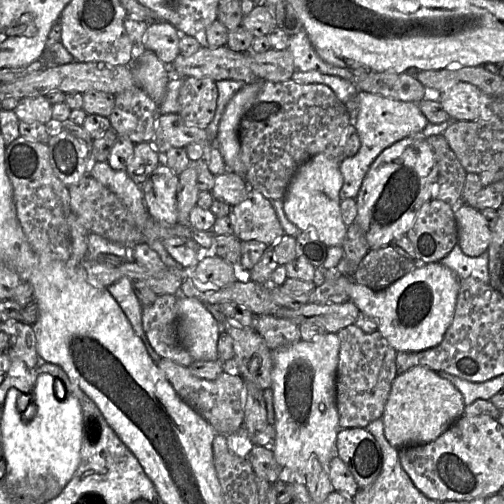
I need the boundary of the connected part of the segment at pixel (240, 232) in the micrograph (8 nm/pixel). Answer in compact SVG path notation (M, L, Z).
M249 189L245 199L231 208L230 217L233 224L233 234L241 242L255 240L272 246L285 234L271 200L254 189Z

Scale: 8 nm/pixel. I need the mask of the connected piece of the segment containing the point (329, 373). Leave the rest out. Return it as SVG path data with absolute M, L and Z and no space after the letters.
M328 332L321 335L317 340L312 341L300 340L299 342L292 344L290 346L279 348L277 350L272 351L273 368L271 372L271 381L272 381L271 390L273 391L273 401L275 410L275 423L273 426L276 431L276 437L274 444L272 444L271 449L274 453L276 461L283 468L289 468L293 471L303 473L307 461L312 456L315 456L324 467L328 467L330 461L334 457L338 456L336 439L339 430L342 429L339 426L339 416L336 405L336 371L338 365L338 353L339 353L338 336L336 333L328 333Z

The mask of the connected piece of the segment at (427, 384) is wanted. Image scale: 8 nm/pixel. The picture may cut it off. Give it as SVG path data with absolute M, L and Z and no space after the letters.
M415 366L397 375L392 382L382 415L384 435L388 442L397 449L426 444L437 439L457 419L463 416L464 410L463 396L452 383L440 378L435 371L428 367Z

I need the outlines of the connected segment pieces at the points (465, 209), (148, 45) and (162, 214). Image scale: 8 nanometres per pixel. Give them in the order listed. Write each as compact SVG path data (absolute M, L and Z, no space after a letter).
M467 204L454 208L458 228L458 245L470 257L478 257L488 250L491 230L481 211Z
M159 21L148 25L142 48L153 51L166 65L170 65L180 54L180 32L170 23Z
M160 163L140 185L150 216L168 224L178 223L177 186L179 175Z

